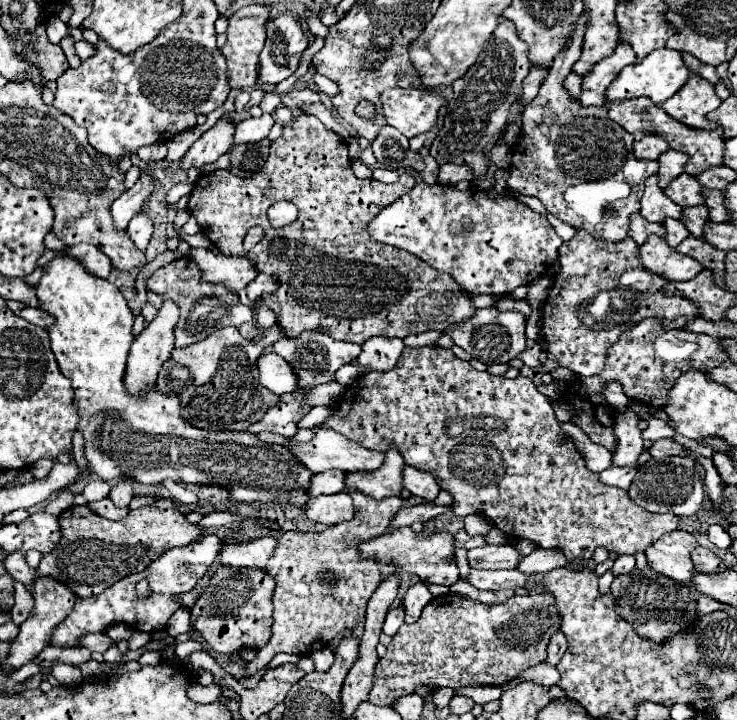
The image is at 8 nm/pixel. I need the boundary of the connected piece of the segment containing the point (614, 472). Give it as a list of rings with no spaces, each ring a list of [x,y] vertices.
[[[609,466],[607,470],[603,470],[599,474],[599,480],[607,486],[615,486],[621,490],[627,490],[631,486],[631,480],[635,476],[633,468],[617,468],[617,466]]]

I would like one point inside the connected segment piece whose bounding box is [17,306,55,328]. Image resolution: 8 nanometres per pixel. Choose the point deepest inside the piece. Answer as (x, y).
(36, 315)

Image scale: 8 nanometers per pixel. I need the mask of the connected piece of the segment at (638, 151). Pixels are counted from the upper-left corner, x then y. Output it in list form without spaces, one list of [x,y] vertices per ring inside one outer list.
[[[649,134],[649,136],[643,136],[639,142],[633,144],[633,150],[635,150],[635,156],[639,160],[659,160],[659,156],[669,148],[669,144],[655,136],[655,134]]]

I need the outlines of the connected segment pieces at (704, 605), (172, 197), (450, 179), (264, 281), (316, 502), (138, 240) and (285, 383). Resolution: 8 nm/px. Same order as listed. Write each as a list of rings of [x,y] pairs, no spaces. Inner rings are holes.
[[[705,594],[699,596],[699,600],[697,600],[697,610],[699,610],[701,614],[713,612],[713,610],[717,610],[717,608],[721,608],[721,602],[717,602],[717,600],[713,600],[713,598],[705,596]]]
[[[179,182],[179,184],[175,184],[169,192],[167,192],[167,196],[165,196],[165,202],[167,204],[175,204],[181,196],[185,196],[185,194],[189,194],[193,190],[193,184],[189,184],[189,182]]]
[[[445,164],[439,168],[439,182],[441,184],[457,184],[459,180],[471,180],[473,174],[469,168],[465,166],[457,166],[457,164]]]
[[[263,272],[257,274],[257,278],[247,286],[247,296],[251,302],[259,300],[263,294],[275,292],[277,290],[277,280],[273,276],[265,276]]]
[[[349,492],[331,494],[331,496],[317,496],[309,500],[309,508],[305,508],[305,516],[317,524],[333,526],[355,516],[353,500]]]
[[[137,214],[131,222],[129,222],[129,228],[127,228],[127,232],[129,232],[129,238],[133,240],[133,244],[141,250],[141,252],[145,252],[145,248],[147,248],[147,244],[149,244],[149,240],[151,240],[151,234],[153,234],[153,222],[151,222],[151,218],[147,216],[147,214]]]
[[[265,352],[261,360],[257,360],[259,380],[265,388],[273,390],[275,394],[285,394],[297,390],[297,374],[293,372],[291,364],[275,352]]]

